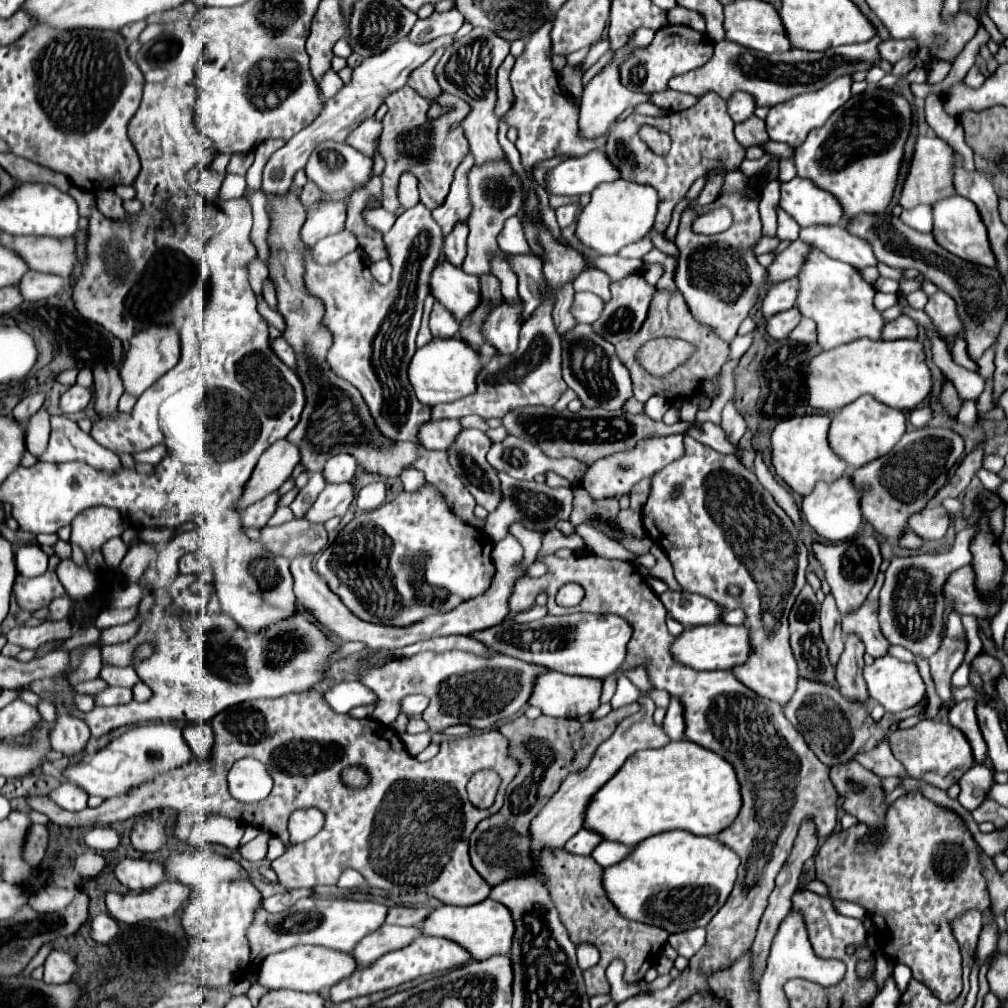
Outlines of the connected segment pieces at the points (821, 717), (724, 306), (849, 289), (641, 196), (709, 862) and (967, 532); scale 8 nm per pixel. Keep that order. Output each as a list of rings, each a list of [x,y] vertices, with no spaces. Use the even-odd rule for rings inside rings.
[[[800,677],[798,691],[784,709],[784,715],[802,733],[816,757],[826,765],[846,763],[856,753],[870,751],[874,747],[874,741],[880,741],[888,733],[892,723],[898,723],[892,713],[886,713],[880,721],[874,721],[868,707],[860,701],[846,701],[836,683],[822,685],[818,681],[806,681],[806,677]]]
[[[724,195],[712,201],[706,207],[688,209],[682,213],[676,245],[680,247],[680,265],[676,271],[676,287],[684,295],[690,313],[698,323],[708,327],[716,337],[722,337],[722,341],[732,343],[736,337],[738,325],[742,319],[750,313],[754,307],[760,289],[766,285],[766,267],[762,267],[754,253],[752,245],[762,237],[762,223],[758,215],[758,201],[744,199],[738,195]],[[718,207],[728,207],[734,215],[734,223],[728,231],[718,235],[700,235],[692,231],[694,219],[698,219],[702,213],[708,213]]]
[[[812,249],[800,275],[798,309],[804,317],[810,317],[818,325],[818,343],[824,351],[834,349],[842,343],[850,343],[860,337],[880,339],[884,329],[884,317],[874,309],[874,287],[870,287],[862,275],[848,263],[836,261],[826,253]]]
[[[626,179],[602,183],[598,185],[598,189],[592,191],[590,203],[582,209],[576,237],[584,245],[592,247],[598,255],[614,255],[622,247],[640,241],[650,231],[658,213],[658,203],[658,191],[650,185],[638,185]]]
[[[666,831],[642,841],[630,857],[620,861],[618,865],[604,869],[604,889],[608,899],[618,907],[618,911],[630,919],[640,923],[650,923],[666,929],[668,933],[688,931],[696,927],[706,927],[710,919],[718,913],[718,909],[726,903],[728,895],[734,889],[734,881],[738,877],[738,855],[722,845],[718,837],[700,837],[686,831]]]
[[[976,525],[960,531],[956,535],[954,547],[948,553],[894,557],[890,561],[886,569],[886,581],[880,591],[880,629],[890,643],[902,645],[908,651],[924,657],[930,657],[940,647],[942,613],[944,613],[942,585],[952,571],[970,565],[972,555],[968,547],[974,535],[976,535]]]

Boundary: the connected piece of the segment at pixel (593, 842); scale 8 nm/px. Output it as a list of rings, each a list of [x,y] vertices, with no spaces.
[[[580,829],[566,845],[564,849],[574,853],[574,855],[590,855],[596,845],[600,845],[602,841],[602,835],[600,833],[594,833],[592,829]]]

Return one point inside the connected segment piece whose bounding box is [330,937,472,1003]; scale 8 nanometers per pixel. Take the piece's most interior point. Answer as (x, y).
(427, 955)

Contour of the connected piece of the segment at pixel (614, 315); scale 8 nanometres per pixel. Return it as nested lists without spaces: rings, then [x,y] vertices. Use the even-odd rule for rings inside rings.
[[[632,273],[620,281],[612,281],[610,283],[610,291],[612,291],[612,299],[604,305],[604,311],[602,311],[602,317],[598,321],[594,321],[592,329],[606,341],[610,341],[612,345],[624,341],[624,339],[630,339],[644,323],[644,319],[648,317],[648,307],[654,299],[654,293],[656,293],[656,287],[648,285],[644,275],[642,273]]]

